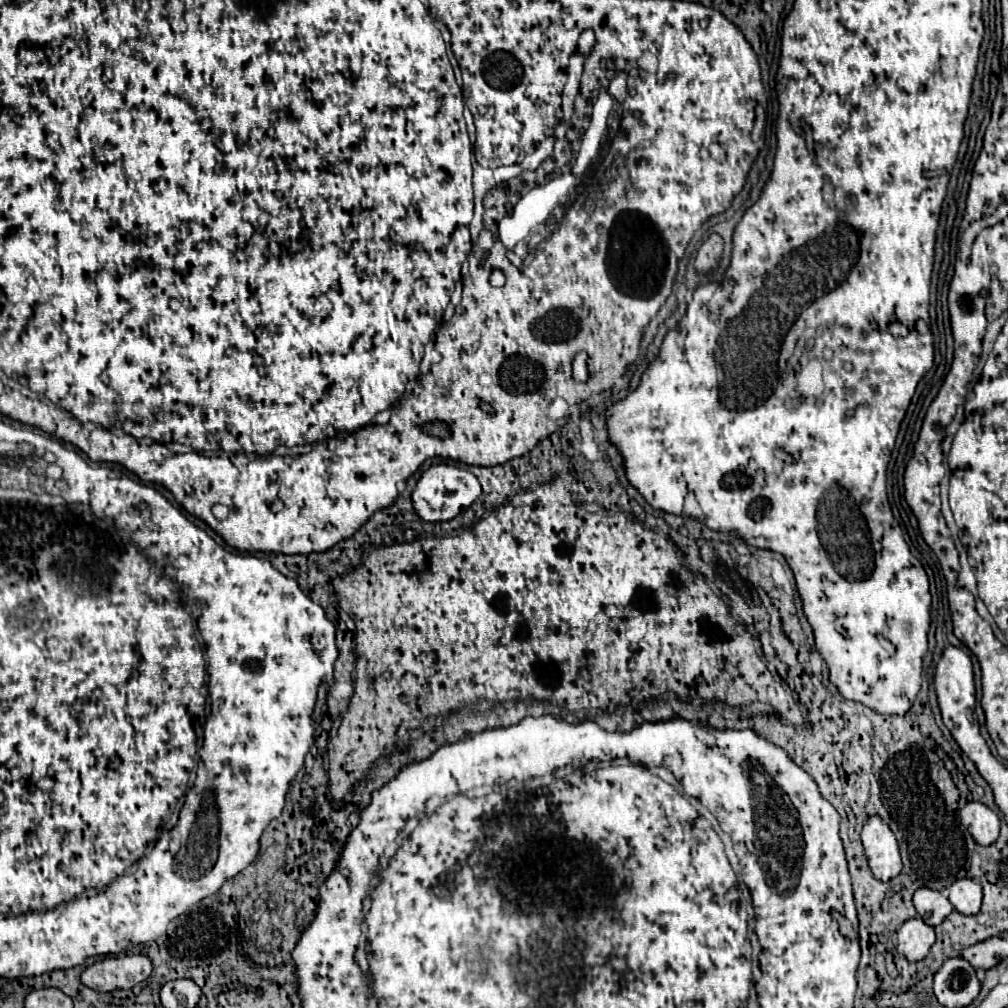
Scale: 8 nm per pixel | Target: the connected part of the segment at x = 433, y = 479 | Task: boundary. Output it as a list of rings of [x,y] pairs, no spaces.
[[[437,464],[427,468],[417,482],[415,510],[427,522],[443,522],[465,512],[479,498],[479,494],[481,494],[481,484],[477,484],[475,474],[451,464]]]

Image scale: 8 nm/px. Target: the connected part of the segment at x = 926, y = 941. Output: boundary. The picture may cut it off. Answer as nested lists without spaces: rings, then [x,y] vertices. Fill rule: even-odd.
[[[921,918],[907,920],[897,930],[897,952],[903,954],[909,962],[923,960],[933,944],[935,944],[935,930],[927,926]]]

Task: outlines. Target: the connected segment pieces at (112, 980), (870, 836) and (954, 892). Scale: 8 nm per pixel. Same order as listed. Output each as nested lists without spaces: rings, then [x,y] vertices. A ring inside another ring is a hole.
[[[143,954],[131,956],[109,956],[87,966],[79,980],[91,990],[113,992],[133,988],[151,974],[151,960]]]
[[[871,816],[869,822],[863,826],[861,840],[865,846],[869,868],[877,880],[887,882],[887,870],[901,870],[897,840],[879,816]]]
[[[969,878],[957,880],[949,888],[949,902],[959,914],[977,914],[981,908],[981,886]]]

